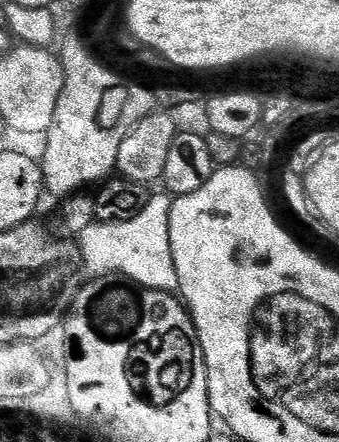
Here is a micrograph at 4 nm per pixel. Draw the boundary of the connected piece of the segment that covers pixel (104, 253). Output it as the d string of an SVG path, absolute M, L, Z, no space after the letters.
M166 192L155 193L144 208L144 212L140 212L140 216L132 216L132 220L124 220L123 222L99 222L95 220L88 228L84 228L84 232L77 235L76 238L78 251L82 253L83 271L94 278L121 276L133 285L146 286L149 290L177 291L176 264L172 260L172 244L168 236L171 201L170 194Z

